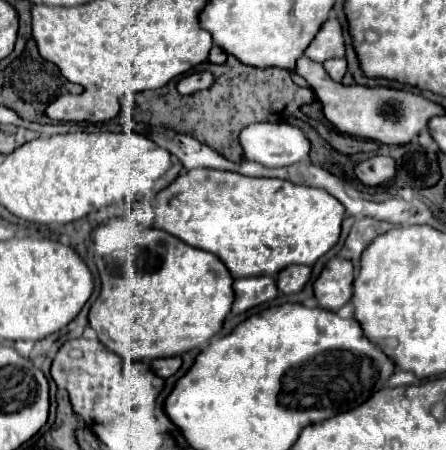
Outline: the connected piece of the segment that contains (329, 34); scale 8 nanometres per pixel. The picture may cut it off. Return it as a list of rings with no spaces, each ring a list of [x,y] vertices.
[[[328,18],[322,24],[322,28],[318,30],[318,36],[314,36],[304,56],[314,62],[326,62],[330,58],[344,58],[344,38],[342,38],[340,22],[336,18]]]

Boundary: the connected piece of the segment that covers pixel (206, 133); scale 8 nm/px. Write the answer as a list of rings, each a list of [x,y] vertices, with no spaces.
[[[228,56],[224,64],[200,64],[202,70],[210,70],[216,82],[208,90],[194,92],[190,96],[180,96],[176,92],[176,84],[170,82],[160,90],[136,94],[136,110],[144,116],[142,122],[150,126],[164,126],[182,134],[190,134],[202,144],[214,148],[218,154],[224,154],[232,162],[240,162],[242,148],[238,142],[238,134],[242,128],[252,122],[270,122],[274,114],[286,112],[286,108],[298,108],[302,104],[310,104],[314,100],[312,90],[300,88],[292,82],[290,72],[284,68],[254,68],[242,64],[238,58]]]

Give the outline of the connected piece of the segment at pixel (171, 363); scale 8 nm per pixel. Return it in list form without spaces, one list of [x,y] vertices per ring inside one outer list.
[[[172,356],[172,358],[162,358],[162,360],[152,360],[150,368],[152,368],[154,374],[158,374],[162,378],[168,378],[180,368],[180,364],[182,364],[182,360],[178,356]]]

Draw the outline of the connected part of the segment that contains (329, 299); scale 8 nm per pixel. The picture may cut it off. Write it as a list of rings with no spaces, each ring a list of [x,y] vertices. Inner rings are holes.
[[[332,258],[322,268],[320,276],[312,284],[314,298],[320,308],[336,312],[352,298],[354,266],[348,260]]]

